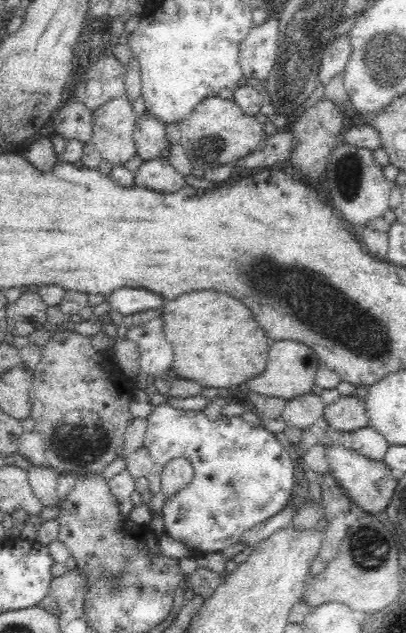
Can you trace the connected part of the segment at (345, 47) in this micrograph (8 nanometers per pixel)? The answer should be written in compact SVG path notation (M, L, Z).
M347 34L332 39L332 43L320 55L321 66L319 67L318 74L319 88L327 86L327 83L333 77L342 75L350 59L351 51L351 43Z

